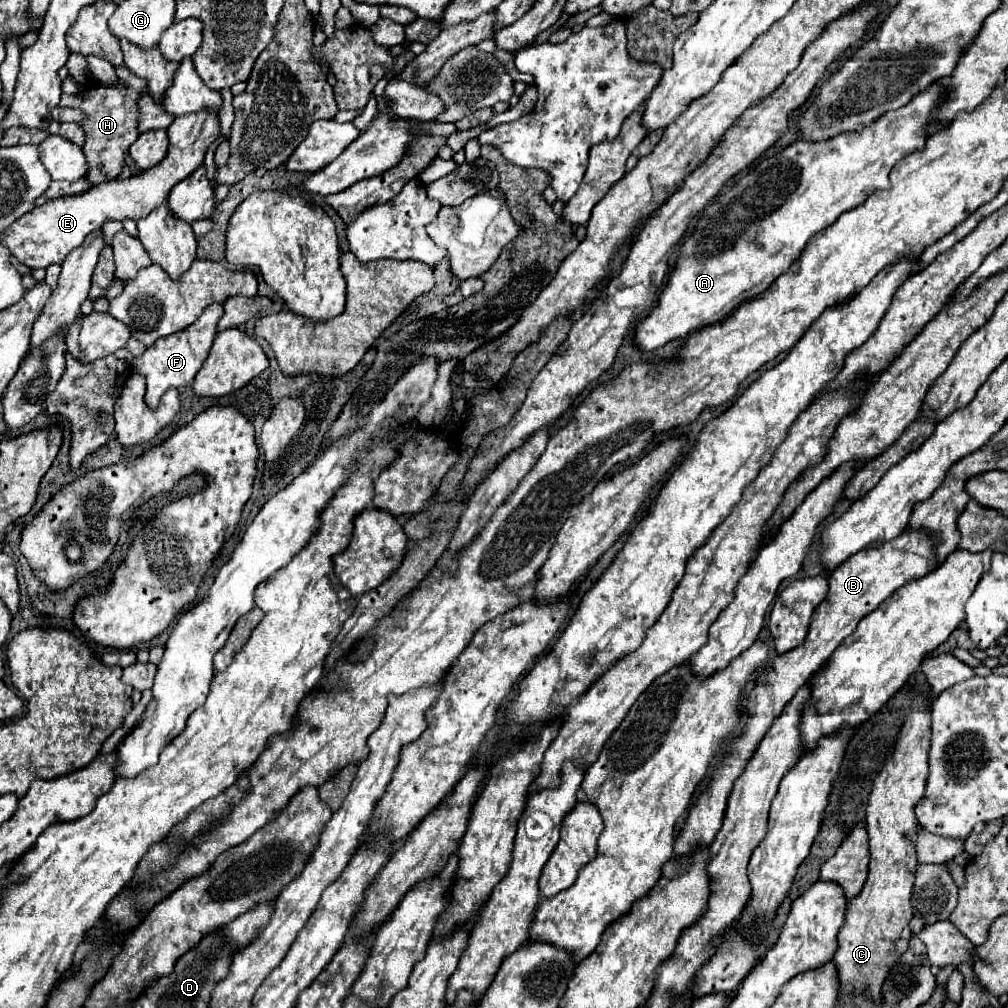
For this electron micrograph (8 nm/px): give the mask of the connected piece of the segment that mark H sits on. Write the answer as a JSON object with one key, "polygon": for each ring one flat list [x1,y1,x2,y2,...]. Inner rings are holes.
{"polygon":[[118,65,114,69,118,75,118,83,122,87,102,85,100,81,92,81,88,85,92,89,84,89,78,95,66,95,64,93,62,101,60,101,62,107,82,109,82,113,86,113,86,121,82,123,82,129,86,133,84,153,86,153,88,163,90,163,90,171,88,171,88,183,90,185,98,185,98,183,104,183,108,179,118,179,118,175,124,167,124,157,128,153,128,147,140,135,138,133,138,117,140,117,138,99,142,97,142,93,148,93,148,85,146,85,146,81,142,81,140,77,130,73,124,65]]}

